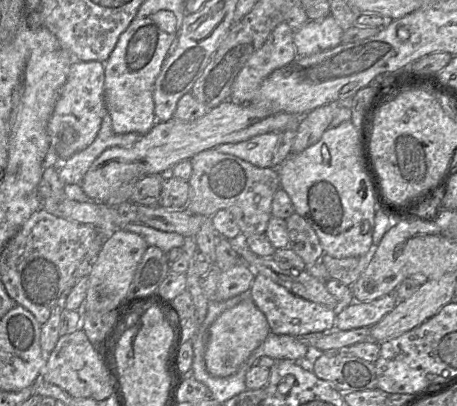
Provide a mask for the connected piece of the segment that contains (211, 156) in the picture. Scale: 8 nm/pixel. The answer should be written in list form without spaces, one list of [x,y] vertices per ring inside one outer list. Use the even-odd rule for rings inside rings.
[[[207,149],[194,155],[190,162],[189,201],[185,209],[192,214],[211,217],[219,210],[228,210],[235,218],[242,237],[263,234],[272,217],[274,194],[280,188],[275,168],[259,168],[236,156]]]

